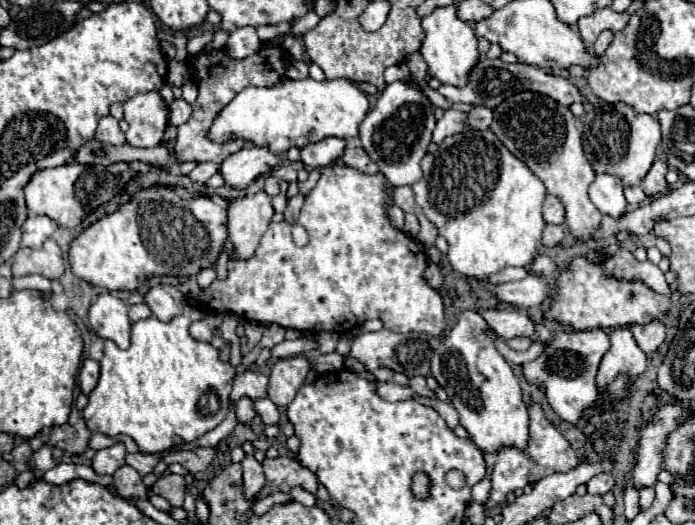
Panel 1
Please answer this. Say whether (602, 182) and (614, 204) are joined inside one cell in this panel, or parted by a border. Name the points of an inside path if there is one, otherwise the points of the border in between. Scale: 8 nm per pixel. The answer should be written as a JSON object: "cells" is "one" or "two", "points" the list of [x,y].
{"cells":"one","points":[[611,193]]}

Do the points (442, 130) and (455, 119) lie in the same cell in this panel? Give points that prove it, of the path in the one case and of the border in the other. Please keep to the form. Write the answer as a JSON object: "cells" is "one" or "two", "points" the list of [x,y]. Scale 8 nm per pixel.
{"cells":"one","points":[[446,121]]}

